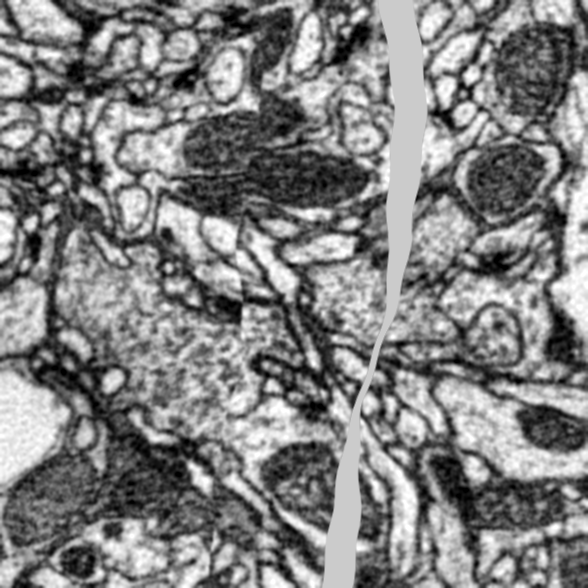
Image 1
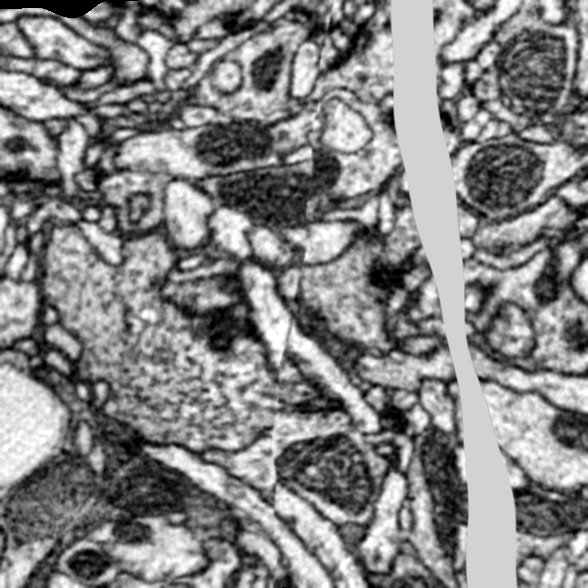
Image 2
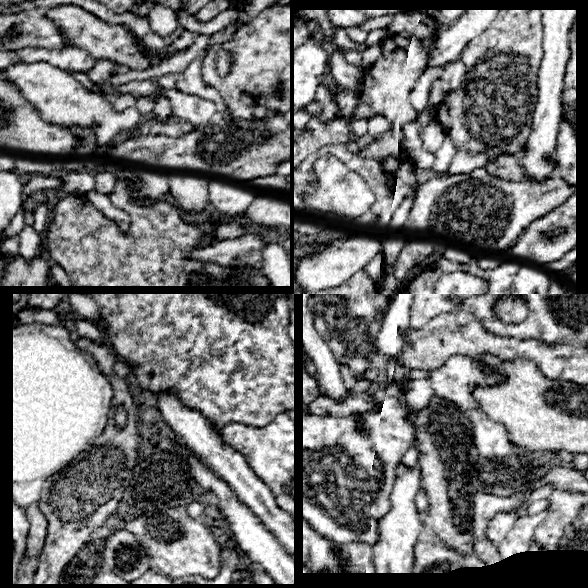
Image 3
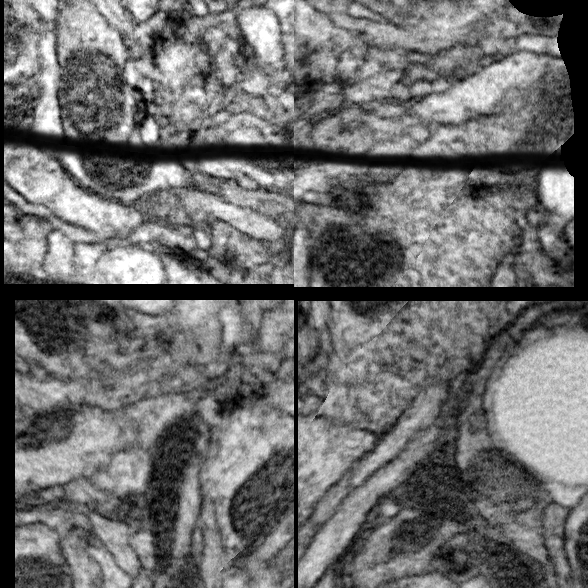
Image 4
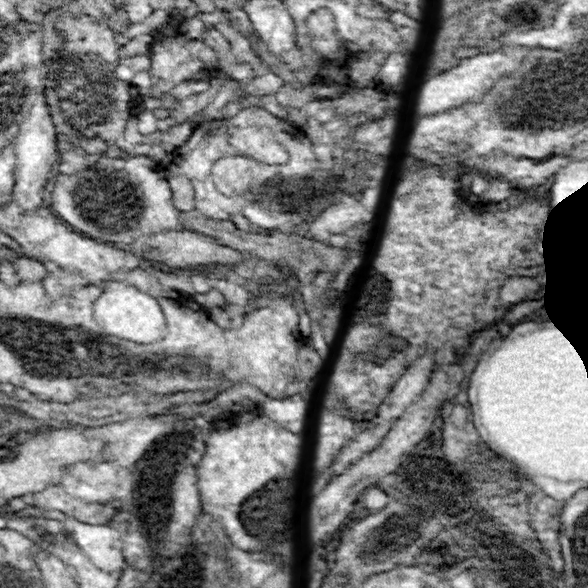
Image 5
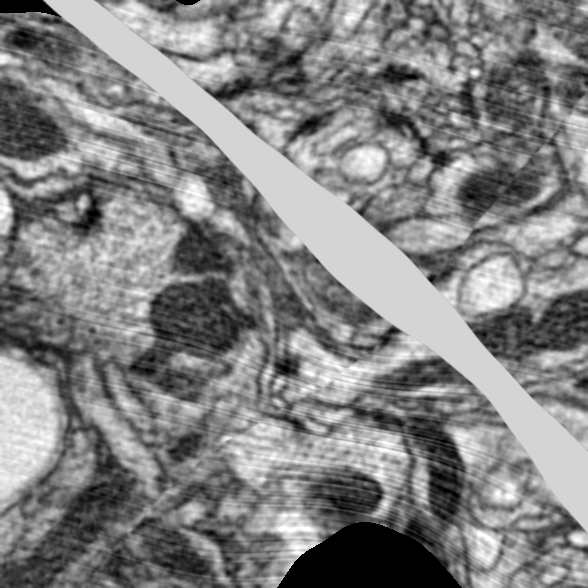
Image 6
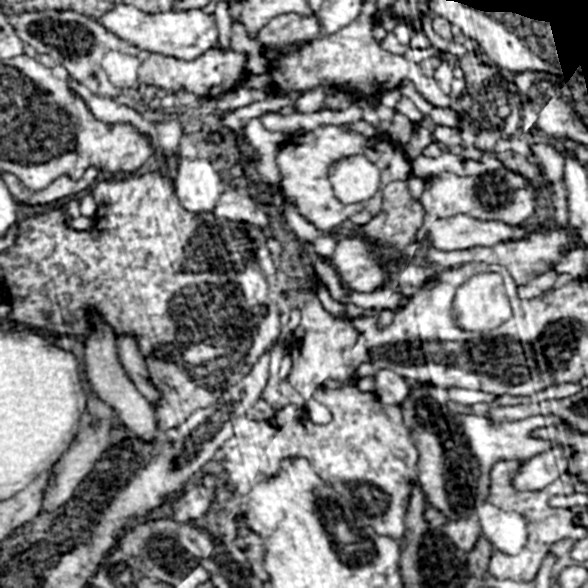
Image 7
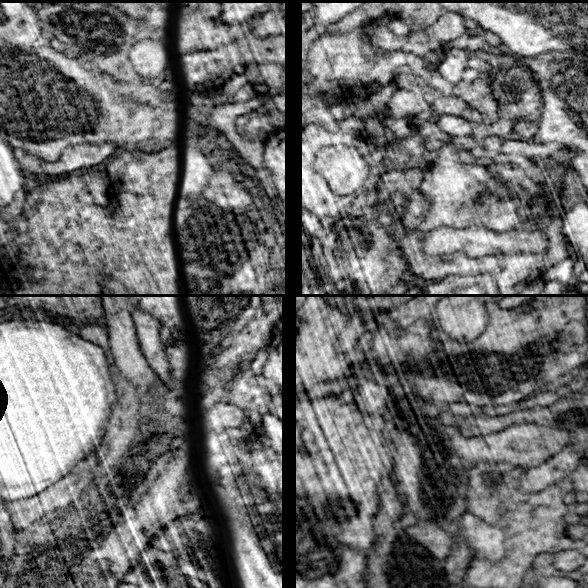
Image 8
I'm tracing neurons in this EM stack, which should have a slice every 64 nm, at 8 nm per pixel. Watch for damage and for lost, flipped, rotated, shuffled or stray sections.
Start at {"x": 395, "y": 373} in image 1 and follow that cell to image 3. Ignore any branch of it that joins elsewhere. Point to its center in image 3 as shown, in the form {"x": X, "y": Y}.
{"x": 456, "y": 382}

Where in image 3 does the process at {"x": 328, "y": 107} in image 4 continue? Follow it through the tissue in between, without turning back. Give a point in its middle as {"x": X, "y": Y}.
{"x": 191, "y": 81}

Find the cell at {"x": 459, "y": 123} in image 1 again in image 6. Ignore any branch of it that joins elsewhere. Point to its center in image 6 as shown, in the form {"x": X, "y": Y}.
{"x": 458, "y": 121}

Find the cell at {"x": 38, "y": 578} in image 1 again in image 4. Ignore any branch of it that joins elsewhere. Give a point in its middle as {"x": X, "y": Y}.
{"x": 477, "y": 587}

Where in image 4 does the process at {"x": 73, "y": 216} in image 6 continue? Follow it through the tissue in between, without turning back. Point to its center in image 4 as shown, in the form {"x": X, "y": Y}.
{"x": 493, "y": 179}

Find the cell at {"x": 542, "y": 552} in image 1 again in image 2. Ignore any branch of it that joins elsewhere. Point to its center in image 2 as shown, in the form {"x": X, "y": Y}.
{"x": 570, "y": 577}

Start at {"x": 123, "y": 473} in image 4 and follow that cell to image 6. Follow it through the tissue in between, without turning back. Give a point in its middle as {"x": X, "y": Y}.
{"x": 505, "y": 488}

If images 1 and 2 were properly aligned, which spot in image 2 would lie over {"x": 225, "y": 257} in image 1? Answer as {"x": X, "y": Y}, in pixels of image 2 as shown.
{"x": 227, "y": 261}

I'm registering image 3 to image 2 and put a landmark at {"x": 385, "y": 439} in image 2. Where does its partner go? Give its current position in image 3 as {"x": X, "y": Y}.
{"x": 387, "y": 423}

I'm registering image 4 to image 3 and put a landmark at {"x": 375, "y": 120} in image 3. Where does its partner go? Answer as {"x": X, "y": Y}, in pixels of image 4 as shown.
{"x": 199, "y": 91}

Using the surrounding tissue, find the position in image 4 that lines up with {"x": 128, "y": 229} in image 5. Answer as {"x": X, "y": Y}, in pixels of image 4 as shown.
{"x": 134, "y": 185}

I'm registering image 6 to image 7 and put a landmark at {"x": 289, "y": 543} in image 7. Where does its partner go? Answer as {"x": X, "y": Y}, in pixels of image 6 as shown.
{"x": 279, "y": 547}

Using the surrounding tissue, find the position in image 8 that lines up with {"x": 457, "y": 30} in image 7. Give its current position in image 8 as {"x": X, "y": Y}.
{"x": 469, "y": 22}

